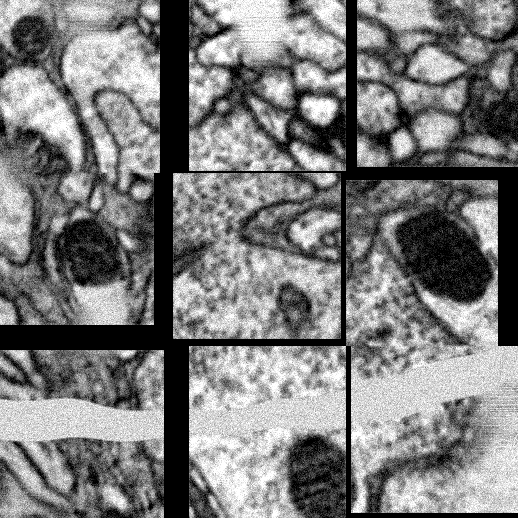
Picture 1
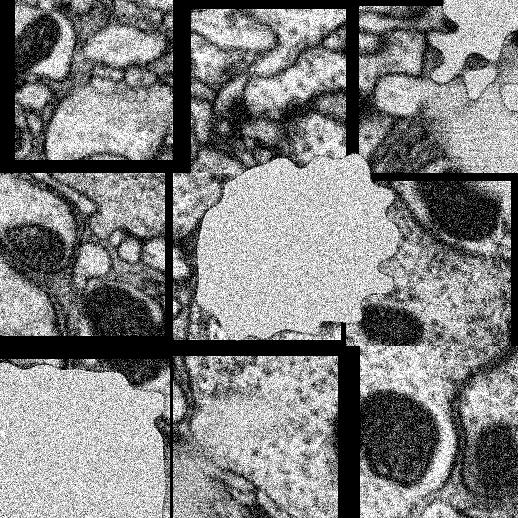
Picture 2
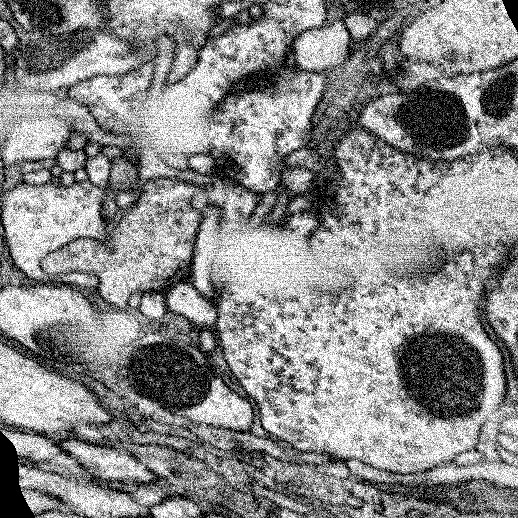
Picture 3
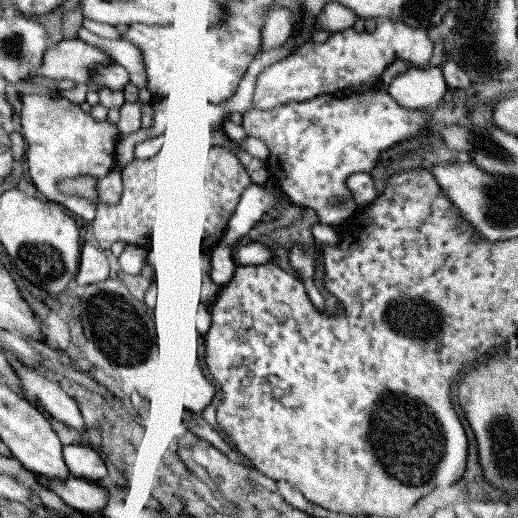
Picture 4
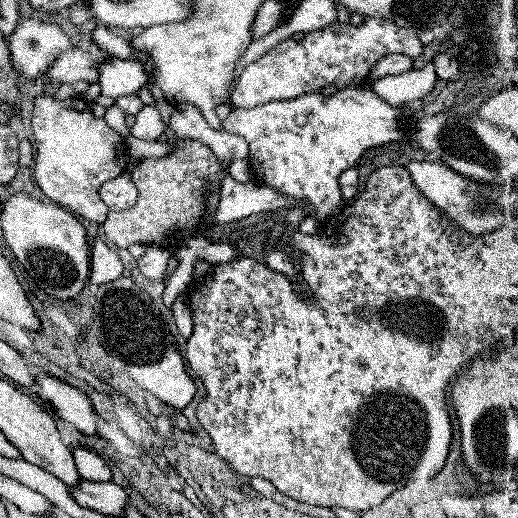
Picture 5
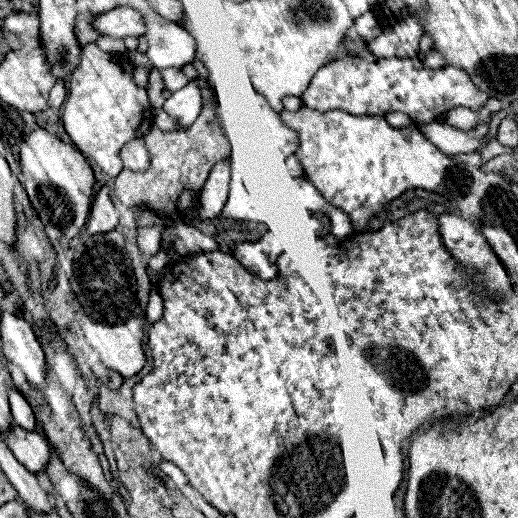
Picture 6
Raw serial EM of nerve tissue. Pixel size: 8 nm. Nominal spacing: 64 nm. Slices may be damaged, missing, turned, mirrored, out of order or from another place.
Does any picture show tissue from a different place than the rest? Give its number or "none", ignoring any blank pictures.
none

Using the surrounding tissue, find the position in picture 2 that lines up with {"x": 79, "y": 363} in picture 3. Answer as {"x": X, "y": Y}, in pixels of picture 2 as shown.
{"x": 45, "y": 276}

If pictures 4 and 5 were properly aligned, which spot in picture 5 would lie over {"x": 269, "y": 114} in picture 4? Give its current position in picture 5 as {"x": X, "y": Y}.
{"x": 251, "y": 112}

